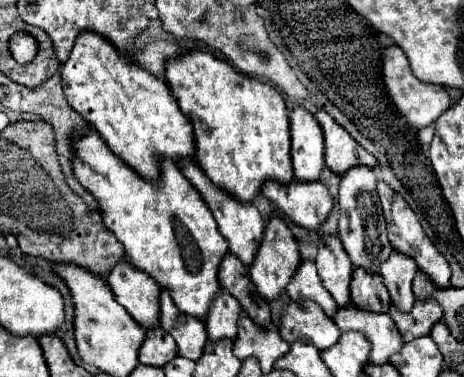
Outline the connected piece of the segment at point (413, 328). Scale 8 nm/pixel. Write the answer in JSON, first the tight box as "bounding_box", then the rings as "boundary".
{"bounding_box":[391,302,443,342],"boundary":[[[417,302],[413,314],[409,314],[409,318],[405,318],[405,314],[397,314],[397,310],[393,310],[391,306],[391,318],[395,320],[401,336],[405,342],[413,342],[421,336],[429,336],[431,328],[443,320],[441,308],[437,306],[437,302]]]}

